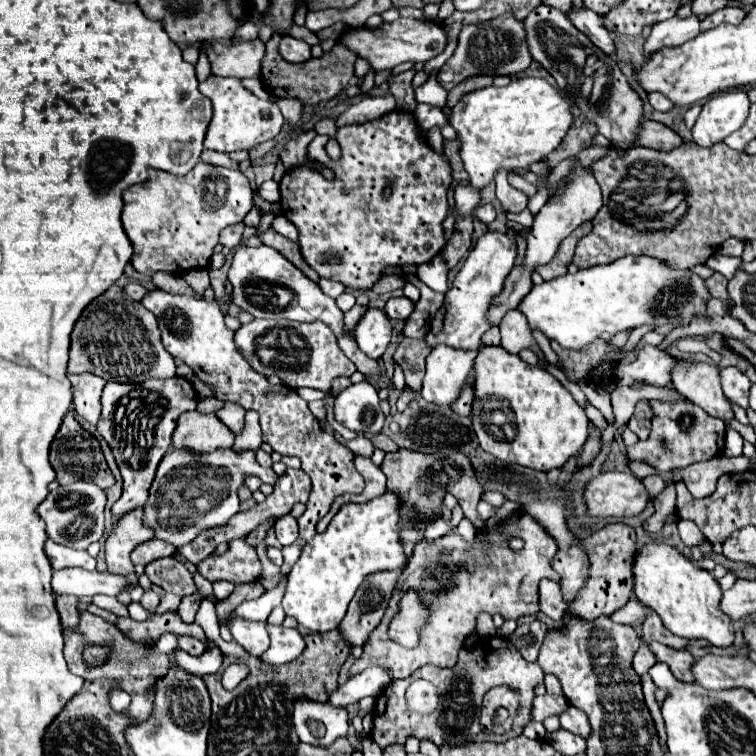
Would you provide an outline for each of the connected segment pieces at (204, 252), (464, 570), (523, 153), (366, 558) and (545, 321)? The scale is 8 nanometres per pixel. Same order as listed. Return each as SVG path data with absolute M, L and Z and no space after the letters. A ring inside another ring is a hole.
M197 162L185 176L149 168L149 178L123 190L123 228L133 244L131 264L151 276L157 270L181 274L181 270L205 268L217 244L219 232L243 222L253 206L253 190L239 170Z
M517 512L513 520L509 520L509 532L525 540L525 548L521 552L509 552L509 548L505 548L505 540L501 540L501 536L493 536L493 532L487 530L477 532L475 544L467 544L457 532L441 536L433 542L415 544L415 550L391 594L385 616L363 644L363 654L359 660L355 660L351 676L373 664L389 668L393 672L393 678L407 678L411 672L425 664L453 668L461 640L471 630L475 630L477 616L481 612L499 612L505 620L517 620L525 614L535 614L539 582L543 578L559 580L559 574L551 566L551 560L557 554L557 544L535 520L529 520L525 512ZM405 588L421 588L421 594L433 600L433 616L429 618L429 628L421 632L421 642L415 648L399 646L387 636L389 620L393 618L393 612L397 612L397 600L401 598L401 592L405 592Z
M529 76L513 80L503 88L487 86L473 90L465 94L449 114L449 124L461 142L461 160L475 190L483 190L491 184L499 168L515 172L547 158L547 154L561 144L571 122L569 102L545 80Z
M389 490L369 502L363 502L363 504L343 504L339 508L339 512L333 516L327 530L317 534L313 540L309 540L305 544L299 560L291 568L291 572L287 576L285 596L283 596L285 614L297 618L297 622L301 626L305 626L313 632L335 630L347 612L347 604L351 602L355 590L369 574L401 570L405 566L407 558L405 558L405 550L403 550L403 540L401 540L399 516L401 516L401 498Z
M623 256L611 264L581 268L577 274L535 284L519 308L531 328L539 328L547 338L557 340L567 350L583 350L603 332L617 334L645 324L677 324L685 328L693 318L709 320L709 300L711 294L705 280L693 270L673 268L665 260L651 256Z

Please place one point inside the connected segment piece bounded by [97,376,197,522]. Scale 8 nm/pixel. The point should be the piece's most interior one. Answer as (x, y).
(137, 420)

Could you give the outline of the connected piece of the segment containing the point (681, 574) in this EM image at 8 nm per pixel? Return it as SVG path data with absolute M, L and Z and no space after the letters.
M645 544L633 556L633 592L657 612L663 624L683 638L705 638L713 646L733 644L733 622L721 612L721 588L711 572L697 568L687 556L669 544Z

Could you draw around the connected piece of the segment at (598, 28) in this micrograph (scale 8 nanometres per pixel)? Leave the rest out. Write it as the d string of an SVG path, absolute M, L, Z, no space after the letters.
M571 6L571 10L567 12L567 18L569 18L571 24L573 24L577 30L581 30L597 48L601 48L601 50L607 52L607 54L613 54L613 52L615 52L613 40L609 38L609 32L605 30L603 20L601 20L599 14L595 14L595 12L589 10L589 8Z

